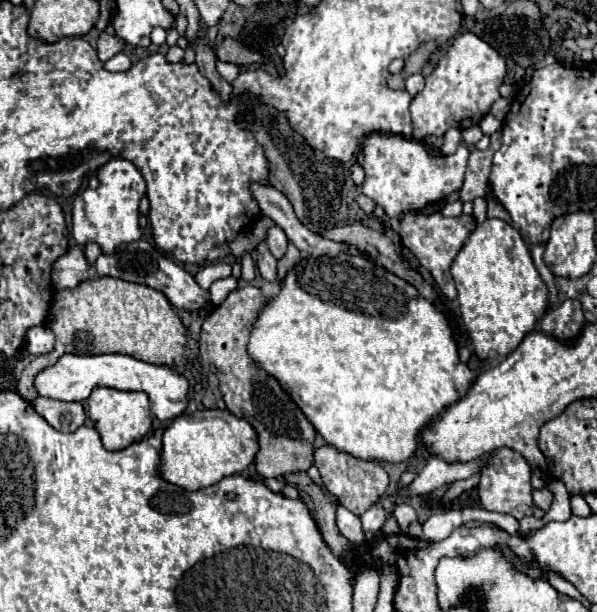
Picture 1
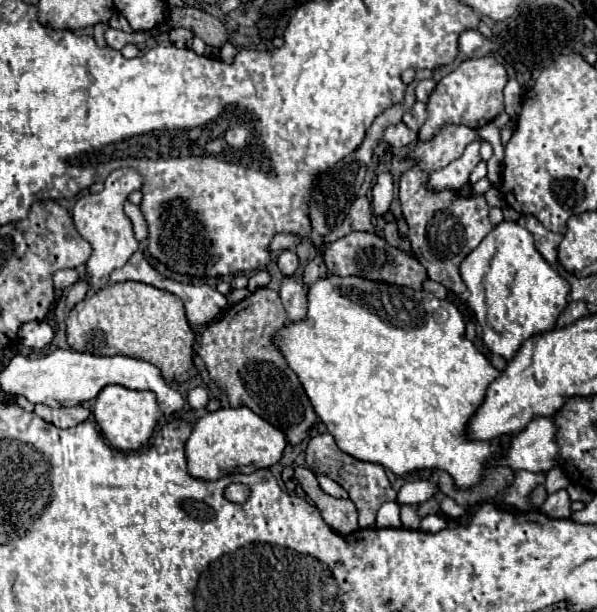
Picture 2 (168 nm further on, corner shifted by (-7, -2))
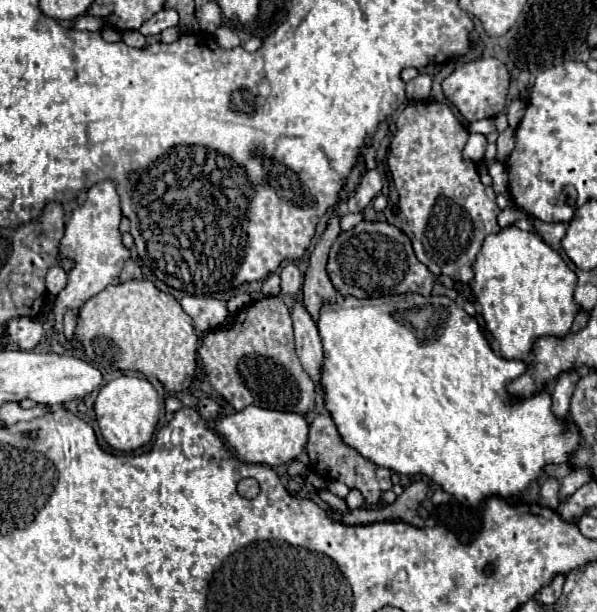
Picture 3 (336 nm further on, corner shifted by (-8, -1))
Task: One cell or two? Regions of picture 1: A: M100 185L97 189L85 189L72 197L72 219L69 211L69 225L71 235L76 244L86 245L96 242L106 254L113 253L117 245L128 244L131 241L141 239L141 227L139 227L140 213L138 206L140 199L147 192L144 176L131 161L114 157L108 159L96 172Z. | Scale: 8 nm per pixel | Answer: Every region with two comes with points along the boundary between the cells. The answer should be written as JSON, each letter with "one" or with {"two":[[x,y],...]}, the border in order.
{"A":"one"}

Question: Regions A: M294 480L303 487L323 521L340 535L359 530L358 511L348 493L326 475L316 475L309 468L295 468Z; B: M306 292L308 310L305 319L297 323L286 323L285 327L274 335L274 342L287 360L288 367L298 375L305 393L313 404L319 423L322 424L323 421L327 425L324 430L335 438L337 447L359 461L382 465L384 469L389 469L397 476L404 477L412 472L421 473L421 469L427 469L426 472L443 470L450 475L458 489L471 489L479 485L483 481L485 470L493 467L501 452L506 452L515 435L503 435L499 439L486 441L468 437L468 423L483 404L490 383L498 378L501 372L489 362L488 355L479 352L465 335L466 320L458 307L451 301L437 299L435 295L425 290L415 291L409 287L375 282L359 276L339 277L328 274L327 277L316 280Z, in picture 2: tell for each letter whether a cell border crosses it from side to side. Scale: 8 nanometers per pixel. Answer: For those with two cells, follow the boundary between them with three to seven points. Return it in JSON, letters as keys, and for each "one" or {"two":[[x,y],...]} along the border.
{"A":{"two":[[316,475],[316,481],[327,493],[347,498]]},"B":"one"}

